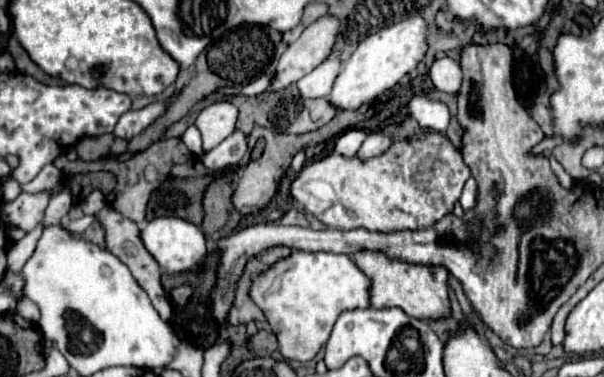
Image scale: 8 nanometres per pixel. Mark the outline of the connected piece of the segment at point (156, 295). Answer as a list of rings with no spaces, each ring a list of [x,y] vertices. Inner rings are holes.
[[[102,208],[96,214],[96,218],[100,220],[100,224],[106,230],[106,250],[110,250],[112,254],[116,254],[130,268],[130,272],[136,278],[136,282],[148,292],[148,296],[150,296],[154,308],[158,310],[160,318],[168,322],[170,316],[172,316],[172,304],[168,304],[168,298],[166,298],[166,292],[164,292],[164,286],[162,286],[162,280],[160,280],[160,266],[152,258],[152,254],[148,254],[148,250],[146,250],[146,246],[144,246],[144,242],[140,238],[140,228],[132,220],[128,220],[126,216],[118,214],[112,208]]]

